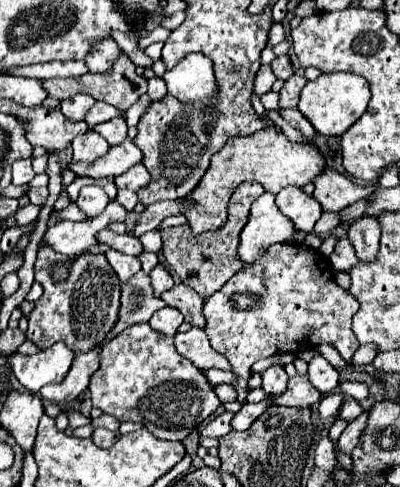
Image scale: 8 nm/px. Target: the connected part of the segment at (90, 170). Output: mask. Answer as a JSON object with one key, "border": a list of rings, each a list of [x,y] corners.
{"border":[[[126,138],[122,144],[118,146],[110,146],[110,150],[98,158],[92,164],[84,164],[84,162],[68,162],[68,168],[76,174],[76,176],[90,176],[90,178],[102,178],[102,176],[116,176],[122,174],[124,170],[128,170],[134,164],[140,164],[140,148]]]}

